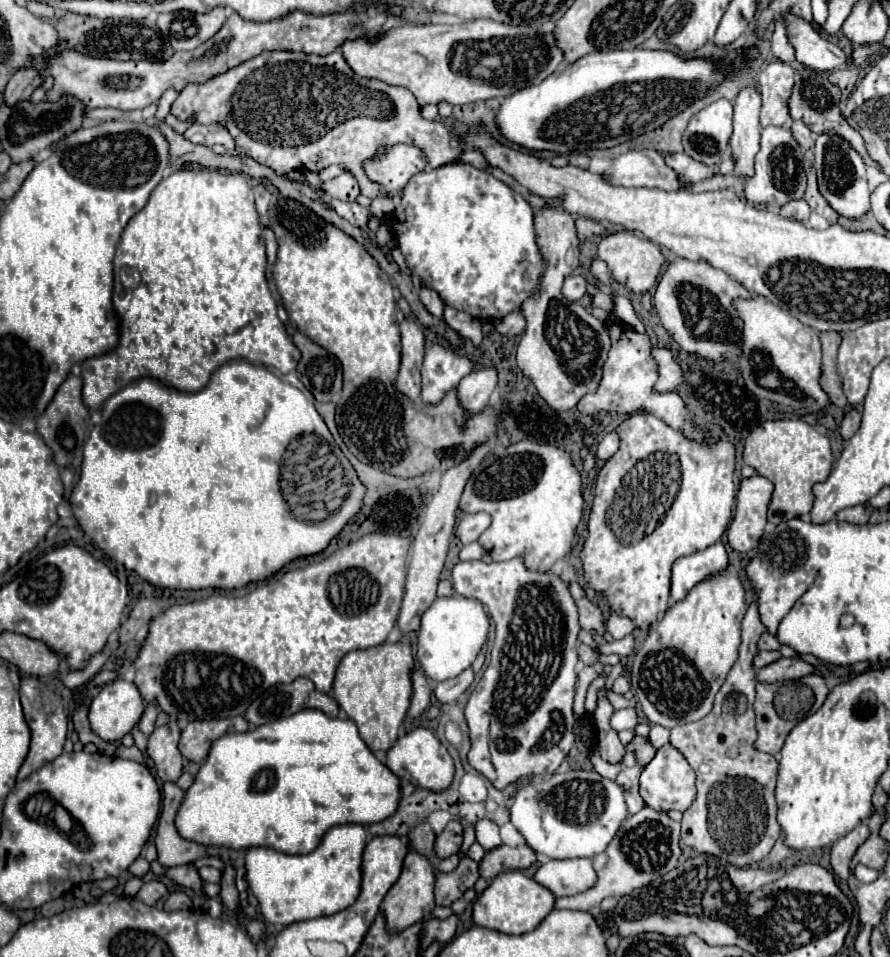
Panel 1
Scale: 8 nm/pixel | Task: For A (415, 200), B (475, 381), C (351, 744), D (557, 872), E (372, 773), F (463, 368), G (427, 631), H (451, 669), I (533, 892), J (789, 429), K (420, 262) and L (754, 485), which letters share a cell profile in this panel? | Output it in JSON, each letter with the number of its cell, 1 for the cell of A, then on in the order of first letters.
{"A":1,"B":2,"C":3,"D":4,"E":3,"F":5,"G":6,"H":6,"I":7,"J":8,"K":1,"L":9}

